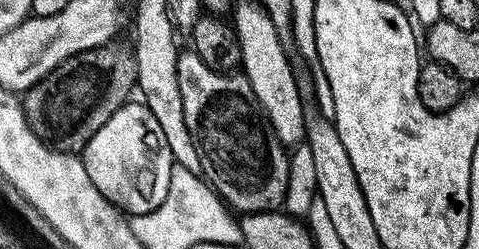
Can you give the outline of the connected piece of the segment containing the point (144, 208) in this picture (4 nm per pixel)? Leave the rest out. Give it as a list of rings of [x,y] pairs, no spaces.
[[[130,100],[120,107],[88,140],[81,157],[87,176],[94,182],[95,188],[111,201],[118,211],[130,217],[153,213],[163,204],[170,185],[171,170],[175,167],[172,152],[158,121],[151,110],[139,100]]]

